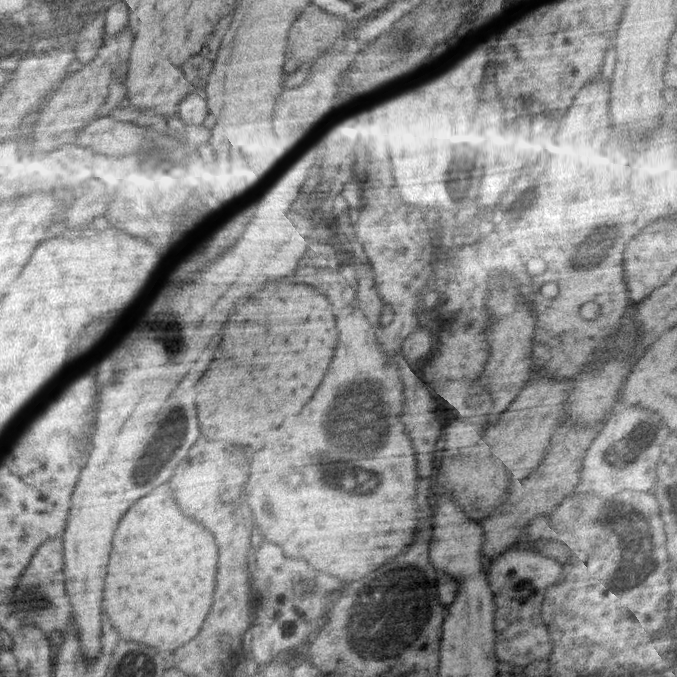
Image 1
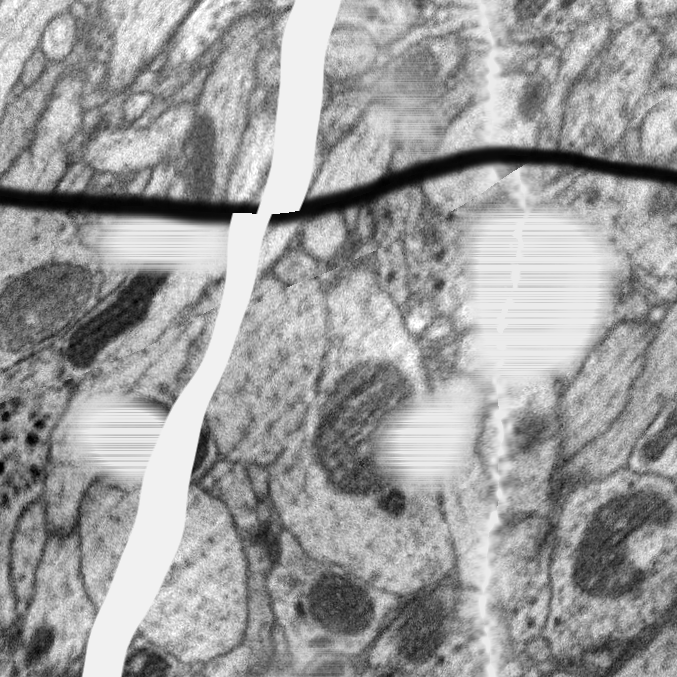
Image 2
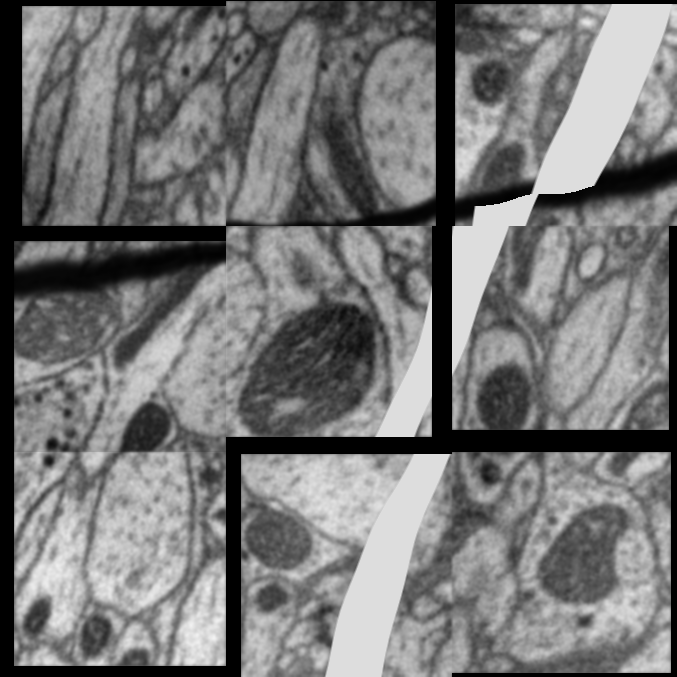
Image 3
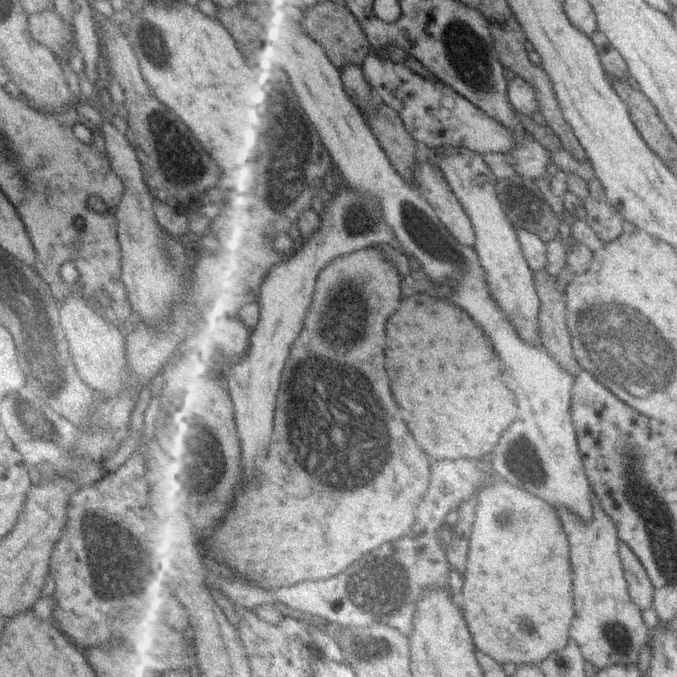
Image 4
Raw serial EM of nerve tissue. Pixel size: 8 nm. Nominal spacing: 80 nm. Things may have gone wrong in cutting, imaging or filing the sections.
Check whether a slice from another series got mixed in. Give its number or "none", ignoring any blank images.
none

